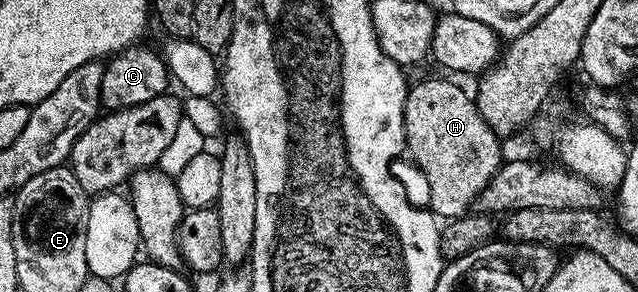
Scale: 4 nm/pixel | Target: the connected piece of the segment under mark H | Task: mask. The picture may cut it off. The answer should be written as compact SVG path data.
M425 79L408 88L405 96L405 146L407 155L417 162L419 170L429 182L429 195L433 198L432 210L446 220L458 219L474 206L475 200L500 170L502 140L483 121L474 96L449 79Z

